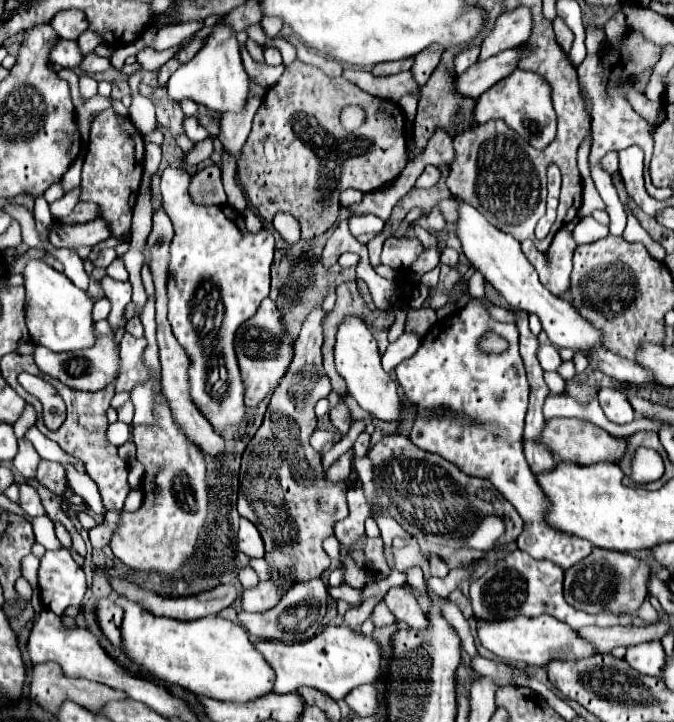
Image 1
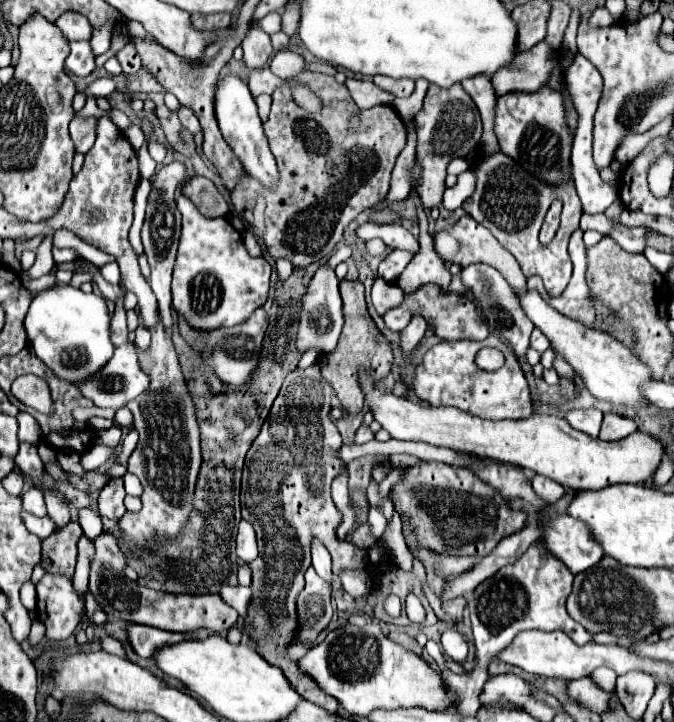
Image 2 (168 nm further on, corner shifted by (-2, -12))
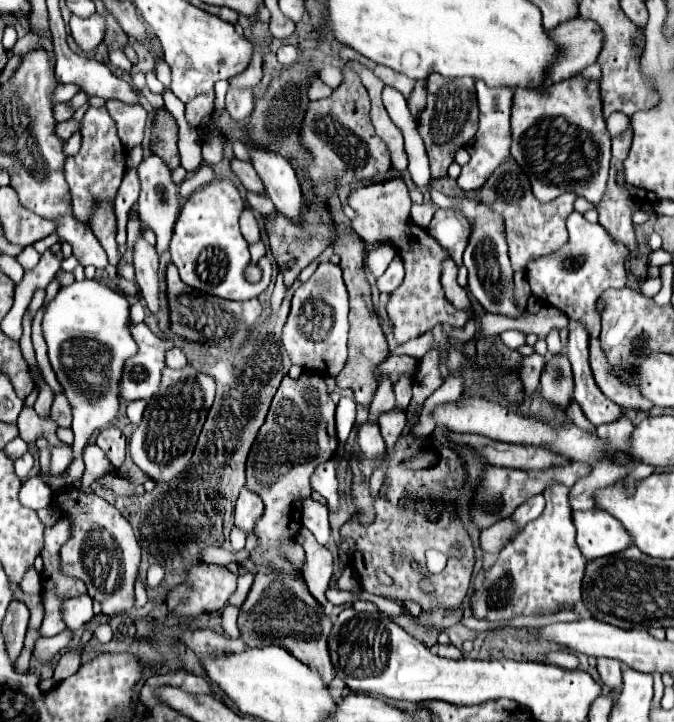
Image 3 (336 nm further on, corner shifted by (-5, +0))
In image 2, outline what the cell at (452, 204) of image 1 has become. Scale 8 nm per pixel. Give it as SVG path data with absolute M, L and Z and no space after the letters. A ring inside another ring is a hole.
M463 216L451 230L439 232L435 236L435 248L437 248L437 254L443 260L455 262L455 264L461 264L461 266L479 264L479 262L493 264L493 268L497 268L515 290L523 290L525 288L525 276L523 276L517 260L513 260L513 256L505 248L501 248L501 244L493 238L493 234L489 234L487 228L477 224L471 216Z

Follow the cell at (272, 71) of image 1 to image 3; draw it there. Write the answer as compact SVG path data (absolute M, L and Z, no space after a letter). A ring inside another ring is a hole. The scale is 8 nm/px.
M314 80L312 86L308 86L308 97L311 101L326 98L330 92L332 92L332 88L328 84L324 84L322 80Z

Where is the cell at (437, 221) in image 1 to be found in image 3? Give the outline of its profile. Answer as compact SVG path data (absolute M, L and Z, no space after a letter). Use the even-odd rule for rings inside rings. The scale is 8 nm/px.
M440 74L426 78L426 108L420 112L418 130L424 140L432 178L442 178L448 172L448 166L454 162L454 154L476 134L476 90L472 78L448 80Z

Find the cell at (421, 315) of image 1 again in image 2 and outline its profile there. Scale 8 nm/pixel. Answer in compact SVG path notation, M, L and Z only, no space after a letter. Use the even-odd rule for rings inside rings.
M343 280L339 288L341 288L341 298L343 298L343 318L345 318L343 332L337 342L337 348L319 358L319 366L321 366L323 378L335 388L335 394L341 400L343 412L347 416L357 416L363 412L363 396L357 384L357 368L361 368L361 364L369 364L373 368L373 376L377 376L377 380L383 380L391 370L393 350L391 350L391 342L379 332L379 328L375 326L373 318L367 312L363 284Z

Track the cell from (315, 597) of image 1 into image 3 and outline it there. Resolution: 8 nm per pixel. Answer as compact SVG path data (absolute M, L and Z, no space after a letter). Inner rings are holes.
M304 526L296 534L296 542L302 544L302 548L306 550L306 566L302 574L306 578L308 590L320 604L326 604L324 592L328 590L328 582L332 576L332 552L326 546L318 544L312 532L308 532L308 528Z

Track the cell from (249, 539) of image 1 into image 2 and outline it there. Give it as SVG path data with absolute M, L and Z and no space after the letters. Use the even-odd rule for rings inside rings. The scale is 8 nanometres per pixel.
M241 522L239 524L239 532L237 532L237 556L241 560L245 560L247 564L253 562L257 558L257 540L255 540L255 532L253 532L253 526L249 522Z

